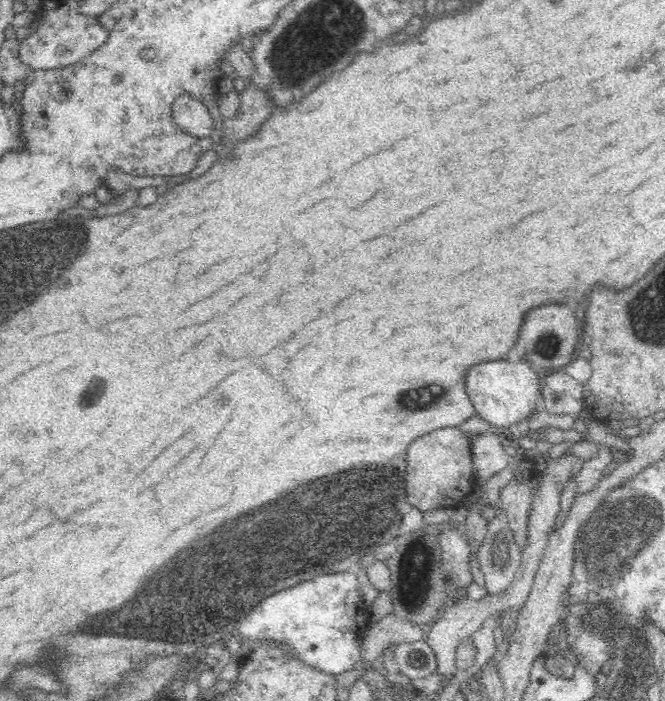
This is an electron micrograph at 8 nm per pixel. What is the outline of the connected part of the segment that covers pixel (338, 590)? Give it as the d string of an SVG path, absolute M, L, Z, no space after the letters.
M348 570L324 574L286 588L252 608L238 624L238 632L245 643L256 639L274 640L287 646L304 664L334 676L354 670L362 658L363 635L370 623L369 606L358 594L362 577L357 570Z

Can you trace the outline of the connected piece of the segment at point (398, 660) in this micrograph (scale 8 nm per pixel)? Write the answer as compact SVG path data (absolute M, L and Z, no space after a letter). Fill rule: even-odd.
M425 638L397 644L393 649L395 664L399 672L410 679L426 678L436 673L436 655Z

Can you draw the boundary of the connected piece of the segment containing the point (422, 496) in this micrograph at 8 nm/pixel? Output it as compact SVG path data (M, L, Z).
M464 427L439 428L416 438L407 450L406 501L422 512L459 506L474 488L470 433Z

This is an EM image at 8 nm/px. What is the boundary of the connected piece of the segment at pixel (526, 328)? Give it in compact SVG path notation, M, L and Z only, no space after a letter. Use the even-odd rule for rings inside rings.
M550 304L528 312L515 348L522 361L529 363L537 371L547 372L561 370L563 366L570 364L579 343L576 314L570 312L568 306Z

